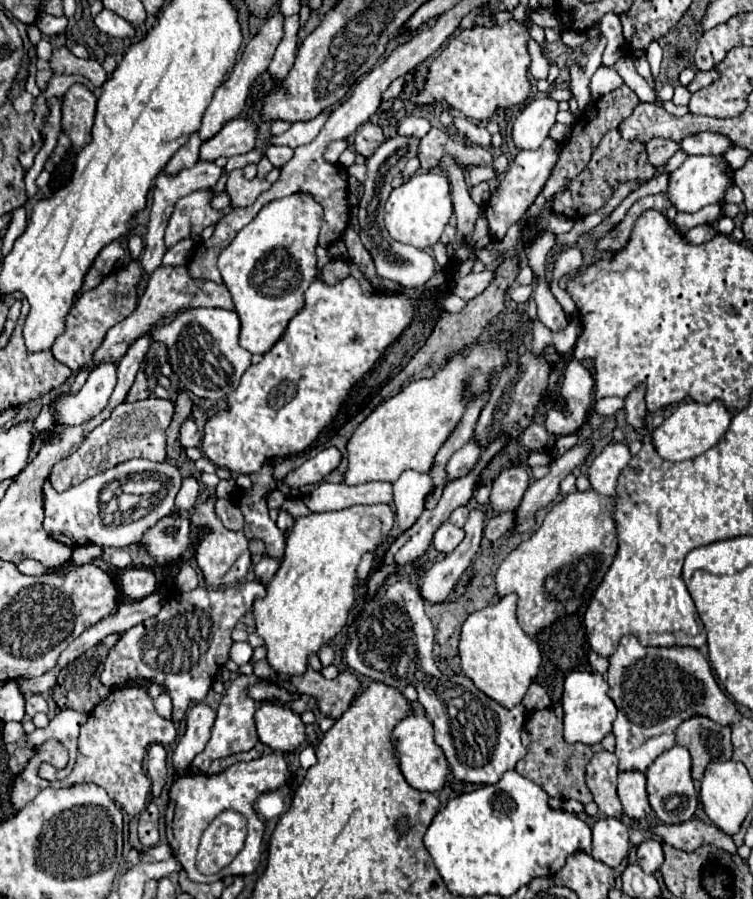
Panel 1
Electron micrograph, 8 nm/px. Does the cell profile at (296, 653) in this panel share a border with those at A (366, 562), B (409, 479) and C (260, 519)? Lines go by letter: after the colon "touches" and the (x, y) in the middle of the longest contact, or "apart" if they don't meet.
A: touches (359, 562)
B: touches (394, 517)
C: touches (284, 550)

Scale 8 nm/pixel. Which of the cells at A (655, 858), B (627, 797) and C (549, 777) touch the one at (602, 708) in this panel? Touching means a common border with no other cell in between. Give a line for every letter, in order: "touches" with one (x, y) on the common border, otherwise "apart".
A: apart
B: apart
C: touches (570, 742)

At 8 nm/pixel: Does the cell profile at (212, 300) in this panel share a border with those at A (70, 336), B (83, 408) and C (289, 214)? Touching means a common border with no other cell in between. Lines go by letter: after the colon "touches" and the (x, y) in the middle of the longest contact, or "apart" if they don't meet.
A: touches (109, 329)
B: touches (102, 364)
C: touches (230, 295)

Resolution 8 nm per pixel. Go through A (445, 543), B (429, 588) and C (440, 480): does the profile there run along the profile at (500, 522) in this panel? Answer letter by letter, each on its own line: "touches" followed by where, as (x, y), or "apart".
A: apart
B: touches (484, 528)
C: apart

